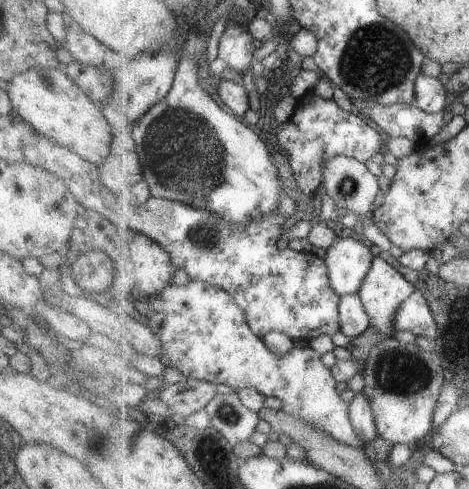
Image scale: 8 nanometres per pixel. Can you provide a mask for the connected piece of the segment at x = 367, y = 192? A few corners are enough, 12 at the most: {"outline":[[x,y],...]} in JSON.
{"outline":[[346,155],[324,163],[323,186],[341,214],[368,214],[379,176]]}

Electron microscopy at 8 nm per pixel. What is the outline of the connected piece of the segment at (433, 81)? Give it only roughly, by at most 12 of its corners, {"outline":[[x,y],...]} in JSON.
{"outline":[[423,73],[416,81],[416,106],[429,113],[448,108],[448,88]]}

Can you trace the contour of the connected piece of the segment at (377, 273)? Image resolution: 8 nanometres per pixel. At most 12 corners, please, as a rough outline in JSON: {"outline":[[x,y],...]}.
{"outline":[[375,257],[359,292],[379,331],[395,338],[416,286]]}

